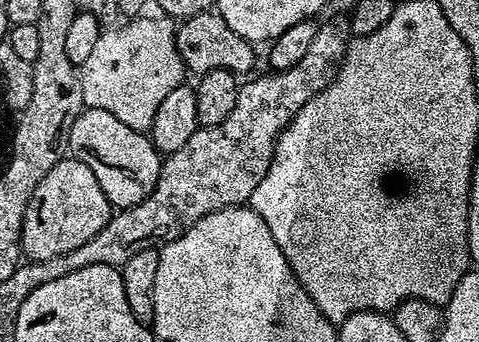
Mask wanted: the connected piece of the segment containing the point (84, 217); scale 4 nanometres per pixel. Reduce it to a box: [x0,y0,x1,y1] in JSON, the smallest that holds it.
[23,159,112,262]

